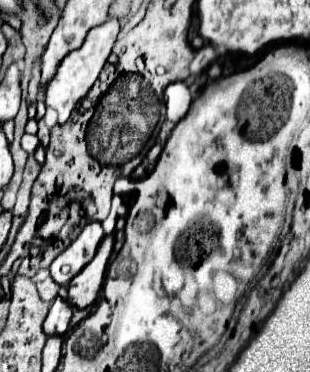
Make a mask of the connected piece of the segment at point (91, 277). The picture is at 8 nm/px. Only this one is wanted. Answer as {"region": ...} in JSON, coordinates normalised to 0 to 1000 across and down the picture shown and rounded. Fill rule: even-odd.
{"region":[[[335,634],[335,645],[323,651],[310,688],[297,694],[297,704],[284,704],[226,758],[219,774],[219,806],[232,823],[245,828],[277,828],[290,823],[329,774],[335,758],[335,731],[342,731],[342,710],[355,699],[361,683],[361,661],[368,661],[368,634]]]}

